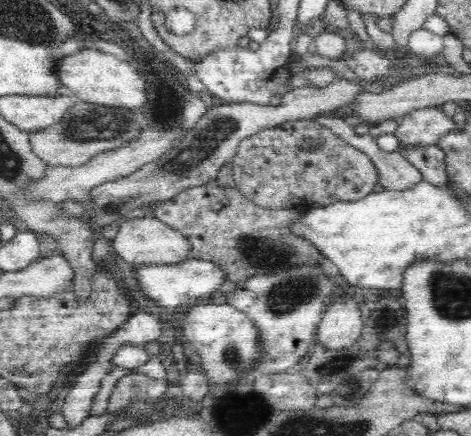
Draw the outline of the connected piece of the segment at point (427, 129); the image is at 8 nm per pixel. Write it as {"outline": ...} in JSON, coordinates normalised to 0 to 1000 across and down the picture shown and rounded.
{"outline":[[[936,243],[898,245],[873,255],[847,271],[845,294],[837,300],[839,314],[847,321],[851,344],[885,337],[928,337],[934,321],[966,294],[966,280],[938,252]]]}

